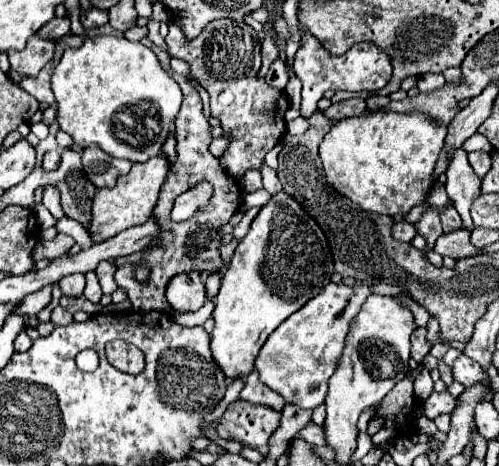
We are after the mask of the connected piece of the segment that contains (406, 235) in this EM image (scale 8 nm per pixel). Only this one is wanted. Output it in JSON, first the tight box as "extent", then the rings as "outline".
{"extent":[392,222,416,242],"outline":[[[394,222],[392,224],[392,238],[400,242],[410,242],[416,236],[416,228],[406,222]]]}

